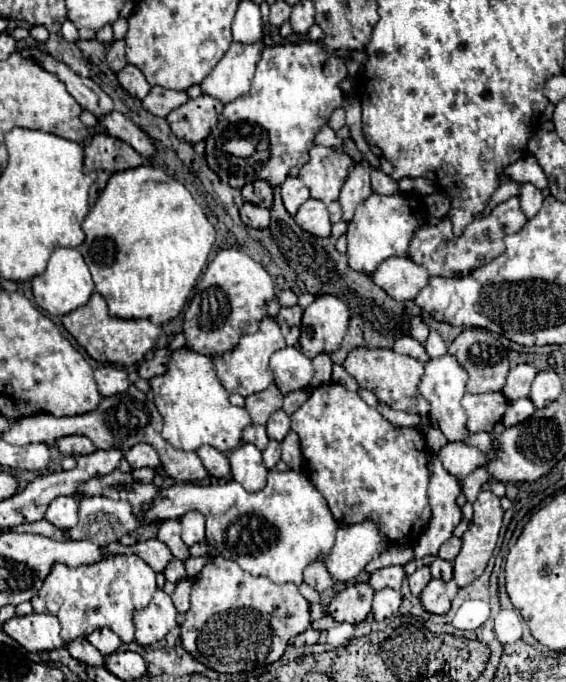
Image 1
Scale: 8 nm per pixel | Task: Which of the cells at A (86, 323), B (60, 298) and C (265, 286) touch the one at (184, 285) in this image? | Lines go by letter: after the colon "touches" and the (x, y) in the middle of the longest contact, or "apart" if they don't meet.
A: touches (124, 318)
B: touches (87, 266)
C: touches (196, 283)

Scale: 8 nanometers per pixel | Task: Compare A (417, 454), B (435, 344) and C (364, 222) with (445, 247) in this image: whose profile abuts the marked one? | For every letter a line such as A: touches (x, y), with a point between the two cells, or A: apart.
A: apart
B: apart
C: touches (412, 235)

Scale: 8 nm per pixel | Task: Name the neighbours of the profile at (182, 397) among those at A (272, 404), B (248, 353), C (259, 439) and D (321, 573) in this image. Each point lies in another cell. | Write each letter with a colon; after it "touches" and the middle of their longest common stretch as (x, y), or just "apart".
A: touches (248, 413)
B: touches (219, 378)
C: touches (242, 431)
D: apart

